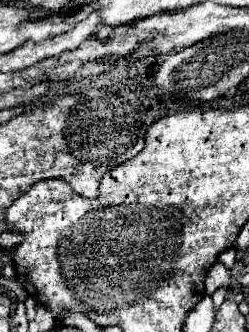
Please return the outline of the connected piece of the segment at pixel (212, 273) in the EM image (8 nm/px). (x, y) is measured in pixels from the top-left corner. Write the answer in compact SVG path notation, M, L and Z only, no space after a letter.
M216 260L208 272L206 272L206 278L204 278L204 286L206 286L206 294L214 294L216 288L222 288L222 286L230 286L230 272L226 270L226 266Z

